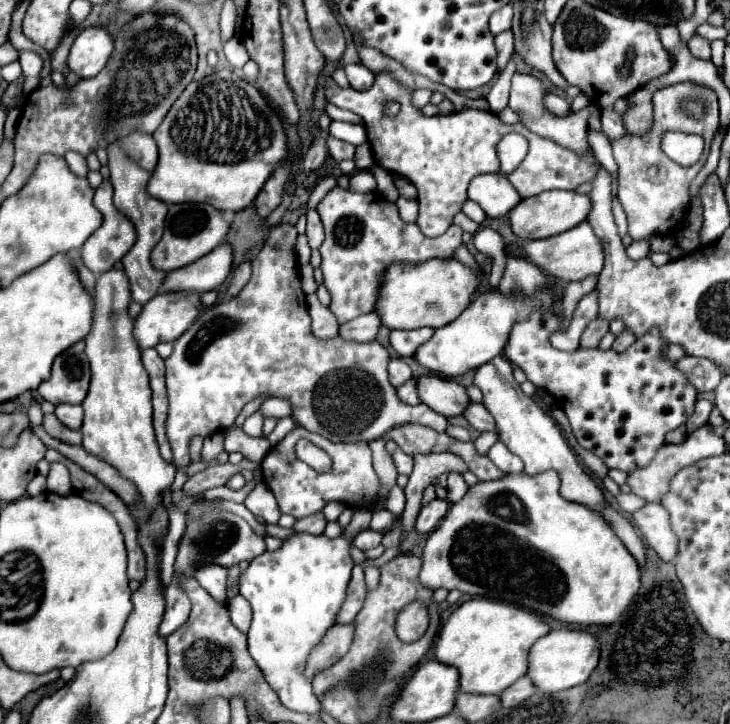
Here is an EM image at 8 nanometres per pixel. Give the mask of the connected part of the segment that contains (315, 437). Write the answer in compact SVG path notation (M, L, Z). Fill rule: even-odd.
M296 426L282 442L272 446L260 468L262 468L262 480L274 492L280 512L290 514L294 518L316 514L332 500L342 502L350 508L370 508L376 502L376 494L380 488L380 480L372 468L372 452L366 442L330 442L320 434L304 430L302 426ZM300 438L306 438L328 452L328 456L334 462L330 472L320 474L296 458L294 446Z

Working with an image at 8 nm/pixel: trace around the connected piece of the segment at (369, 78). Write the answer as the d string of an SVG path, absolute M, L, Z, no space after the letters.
M348 64L344 70L346 70L348 82L354 90L368 90L374 82L374 74L362 64Z

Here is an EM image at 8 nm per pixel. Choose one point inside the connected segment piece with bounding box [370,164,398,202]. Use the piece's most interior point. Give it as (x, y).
(386, 188)

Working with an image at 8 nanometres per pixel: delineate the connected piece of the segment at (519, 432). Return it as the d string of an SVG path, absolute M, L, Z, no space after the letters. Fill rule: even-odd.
M496 356L494 360L486 362L484 366L474 370L474 384L482 390L482 404L486 410L494 416L496 428L498 428L498 438L508 446L508 450L516 456L522 458L524 462L524 472L534 476L538 472L546 470L556 470L560 474L560 494L570 500L570 502L580 502L588 506L594 512L600 512L606 504L604 492L592 482L590 474L578 464L574 452L570 450L568 442L564 440L560 428L556 428L556 422L546 414L530 396L526 396L520 390L520 384L514 380L512 374L512 362L504 356Z

